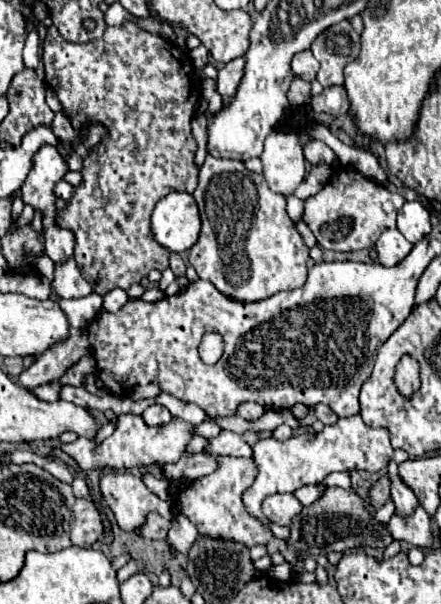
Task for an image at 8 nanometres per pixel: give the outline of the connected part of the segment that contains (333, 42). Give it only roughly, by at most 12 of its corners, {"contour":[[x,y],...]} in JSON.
{"contour":[[348,20],[324,30],[312,44],[318,82],[344,84],[344,66],[360,52]]}

